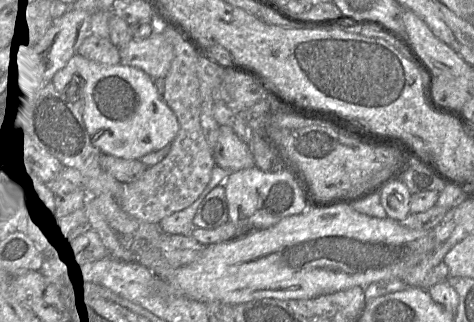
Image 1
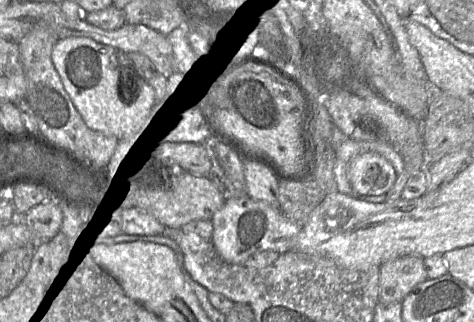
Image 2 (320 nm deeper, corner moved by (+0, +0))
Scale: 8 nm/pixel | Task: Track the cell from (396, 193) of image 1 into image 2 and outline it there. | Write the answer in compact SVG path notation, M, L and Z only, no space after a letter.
M366 152L354 157L348 167L348 179L361 195L385 195L394 185L397 174L382 155Z

